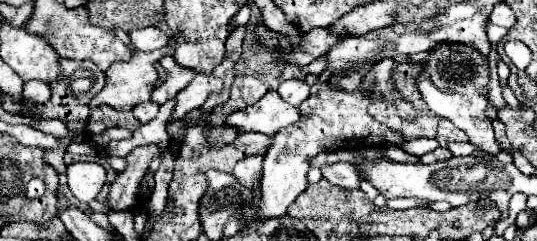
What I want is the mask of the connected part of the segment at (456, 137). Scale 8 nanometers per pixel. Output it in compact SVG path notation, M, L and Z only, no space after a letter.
M440 119L438 137L436 139L438 139L440 147L446 147L452 141L468 141L468 135L462 129L458 129L456 125L452 125L448 119Z

